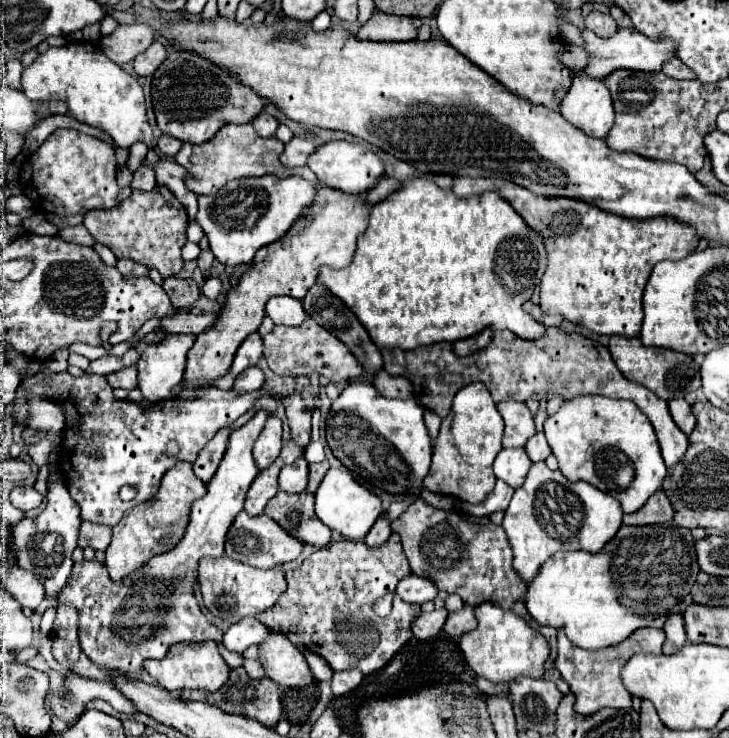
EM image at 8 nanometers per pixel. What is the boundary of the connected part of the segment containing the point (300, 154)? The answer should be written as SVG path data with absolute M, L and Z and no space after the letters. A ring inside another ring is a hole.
M292 138L286 144L280 160L286 168L300 168L300 166L306 166L306 160L314 150L316 150L316 146L312 142L308 142L306 138Z

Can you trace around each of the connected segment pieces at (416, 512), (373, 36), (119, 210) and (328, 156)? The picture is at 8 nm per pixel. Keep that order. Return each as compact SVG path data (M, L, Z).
M418 498L392 522L392 532L402 540L412 574L434 582L442 592L458 594L468 606L492 602L510 610L526 594L526 582L522 582L512 566L506 532L502 526L494 526L490 518L476 518L458 510L440 510Z
M374 10L370 20L356 32L356 38L370 42L408 42L416 38L416 28L410 18Z
M156 186L152 192L134 190L122 204L110 210L90 210L84 216L84 226L94 240L108 246L118 260L128 258L146 268L156 268L164 278L176 276L184 268L180 248L186 244L188 214L166 186Z
M332 140L332 142L326 142L324 146L320 146L310 156L308 168L318 176L322 186L330 186L330 188L336 188L336 190L352 194L352 196L366 194L370 188L374 188L374 184L384 174L384 164L372 150L366 150L360 144L352 144L352 142L344 142L344 140Z

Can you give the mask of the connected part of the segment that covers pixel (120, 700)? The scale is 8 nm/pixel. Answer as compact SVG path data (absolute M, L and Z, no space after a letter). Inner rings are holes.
M82 676L68 678L64 688L52 696L52 712L64 720L74 720L84 712L84 704L92 698L102 698L110 702L112 708L118 712L126 712L126 714L138 712L136 704L130 698L126 700L126 696L122 696L122 692L118 692L114 686L104 682L94 682Z

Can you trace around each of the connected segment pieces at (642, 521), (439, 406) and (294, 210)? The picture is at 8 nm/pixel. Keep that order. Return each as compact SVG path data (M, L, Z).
M656 492L648 498L648 502L632 514L624 514L624 524L630 526L646 526L646 524L664 524L674 520L674 506L670 504L664 492Z
M548 328L542 342L528 342L504 330L504 332L494 332L490 346L468 356L458 356L452 344L440 342L440 344L418 346L414 350L408 350L406 362L408 362L406 376L414 384L416 400L424 408L434 410L440 418L444 418L450 412L456 392L466 382L484 382L496 402L502 400L526 402L528 398L548 400L546 396L550 394L560 394L564 400L570 400L580 394L602 394L610 398L632 400L642 412L646 412L646 416L650 418L656 430L666 468L674 468L674 464L682 460L688 448L688 436L674 424L668 410L668 402L658 398L648 388L626 380L622 372L616 368L614 360L610 358L608 348L578 332L566 334L558 328Z
M276 176L240 178L228 182L212 196L198 196L198 214L210 250L224 266L250 266L254 254L274 240L280 240L290 226L312 206L316 196L316 184L300 176L288 176L284 180Z

